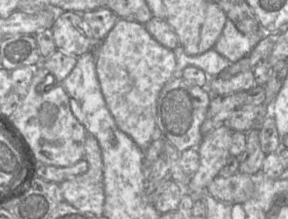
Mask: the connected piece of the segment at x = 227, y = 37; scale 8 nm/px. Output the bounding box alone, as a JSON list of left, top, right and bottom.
[214,20,263,63]

